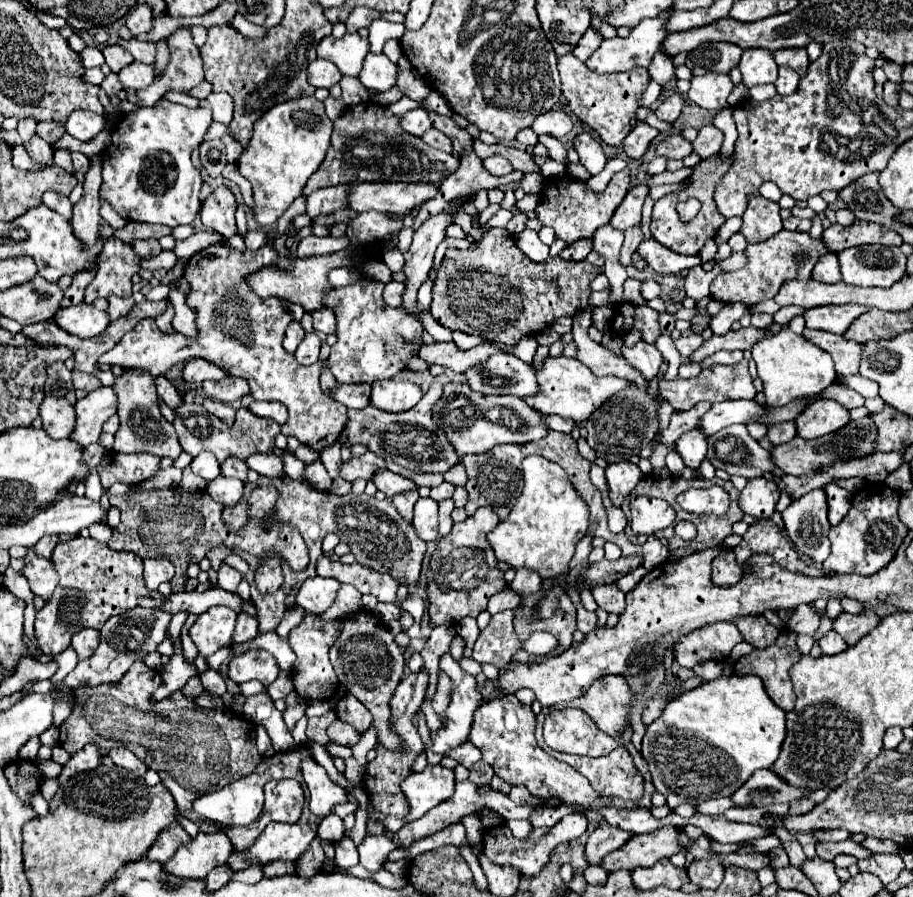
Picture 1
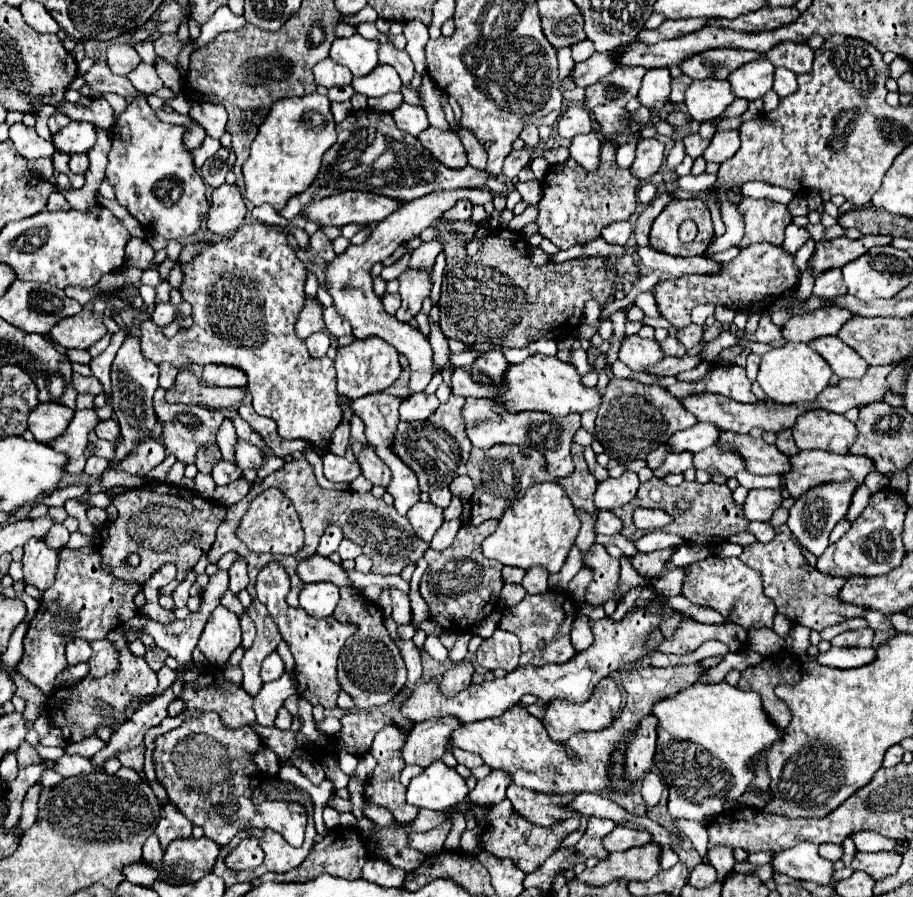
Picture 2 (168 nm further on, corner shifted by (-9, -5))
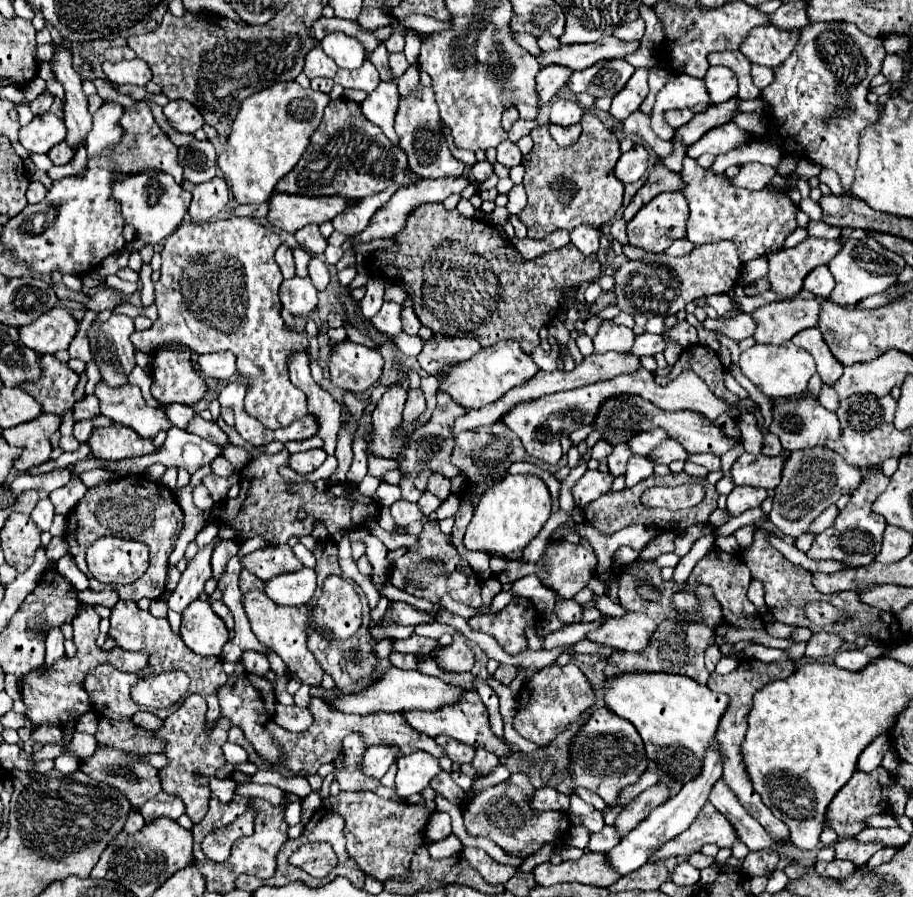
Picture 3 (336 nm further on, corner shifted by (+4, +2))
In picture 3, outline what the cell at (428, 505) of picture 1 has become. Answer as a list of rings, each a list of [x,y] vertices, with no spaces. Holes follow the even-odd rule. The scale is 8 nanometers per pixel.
[[[406,499],[396,501],[396,503],[390,507],[390,513],[392,513],[396,525],[400,525],[400,527],[406,527],[406,525],[410,525],[412,521],[420,521],[420,519],[424,517],[422,511],[420,511],[420,507],[418,507],[416,503],[406,501]]]

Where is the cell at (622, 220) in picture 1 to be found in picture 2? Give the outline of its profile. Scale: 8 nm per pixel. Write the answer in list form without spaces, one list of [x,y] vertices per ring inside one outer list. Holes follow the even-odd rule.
[[[615,222],[615,224],[609,224],[607,228],[601,230],[601,238],[609,244],[619,244],[619,246],[625,246],[627,240],[631,236],[631,222]]]

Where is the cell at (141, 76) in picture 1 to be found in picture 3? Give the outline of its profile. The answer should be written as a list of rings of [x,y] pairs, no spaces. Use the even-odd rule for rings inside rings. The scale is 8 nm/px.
[[[142,59],[122,61],[122,63],[102,63],[102,73],[112,83],[130,83],[130,85],[146,85],[152,79],[152,71]]]

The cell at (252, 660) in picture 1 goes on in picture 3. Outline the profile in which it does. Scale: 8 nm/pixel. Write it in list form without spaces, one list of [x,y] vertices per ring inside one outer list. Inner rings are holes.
[[[244,651],[242,661],[246,667],[246,673],[252,673],[252,675],[264,675],[270,669],[268,657],[258,651]]]

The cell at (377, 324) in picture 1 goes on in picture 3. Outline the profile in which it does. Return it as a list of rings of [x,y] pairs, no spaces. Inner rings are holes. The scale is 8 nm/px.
[[[346,339],[334,345],[328,361],[328,373],[336,387],[360,393],[380,379],[382,365],[384,359],[376,349]]]

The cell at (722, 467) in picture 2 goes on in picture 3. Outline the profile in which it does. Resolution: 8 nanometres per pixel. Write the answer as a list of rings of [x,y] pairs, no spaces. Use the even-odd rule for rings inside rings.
[[[668,439],[668,441],[664,441],[656,451],[652,451],[650,457],[652,457],[654,461],[658,461],[658,463],[670,465],[672,461],[678,461],[678,459],[686,461],[686,459],[690,457],[690,453],[686,453],[686,449],[682,449],[682,445],[678,445],[678,441]]]

